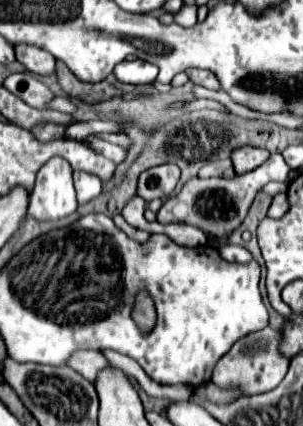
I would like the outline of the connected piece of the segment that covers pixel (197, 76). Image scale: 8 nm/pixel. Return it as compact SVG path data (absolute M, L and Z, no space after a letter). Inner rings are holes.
M187 69L185 73L187 73L189 81L193 81L197 85L203 85L203 87L213 89L213 91L219 89L219 81L217 81L215 73L211 73L211 71L205 71L205 69Z

